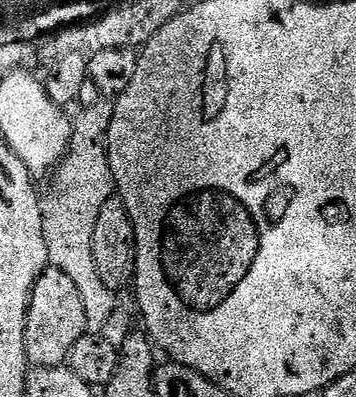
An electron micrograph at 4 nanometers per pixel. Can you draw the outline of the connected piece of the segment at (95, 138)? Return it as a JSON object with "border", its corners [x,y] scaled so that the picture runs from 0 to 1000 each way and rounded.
{"border":[[[275,249],[275,262],[261,262],[228,295],[213,295],[205,315],[205,350],[194,355],[194,378],[169,413],[149,426],[135,446],[138,466],[121,474],[115,494],[115,537],[121,539],[121,599],[132,610],[132,640],[146,673],[177,680],[199,710],[211,710],[211,730],[233,751],[233,781],[244,791],[242,829],[261,841],[284,841],[298,831],[317,783],[329,776],[320,728],[289,720],[278,700],[278,680],[267,680],[267,640],[261,637],[261,592],[267,559],[278,559],[278,529],[301,506],[320,501],[323,466],[312,418],[306,416],[306,320],[317,295],[317,262],[303,249]]]}

